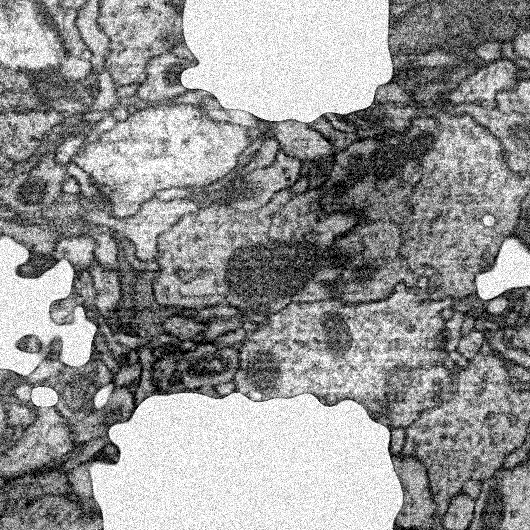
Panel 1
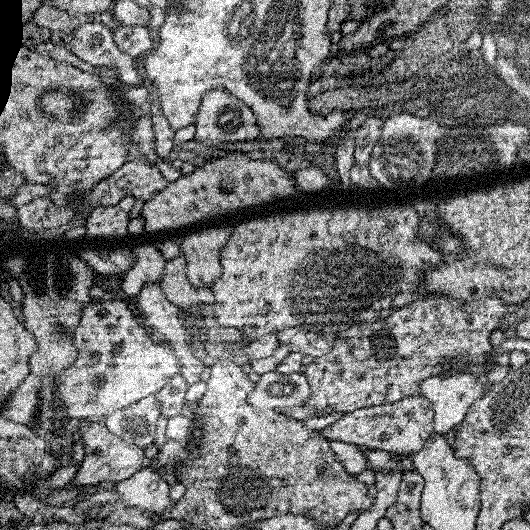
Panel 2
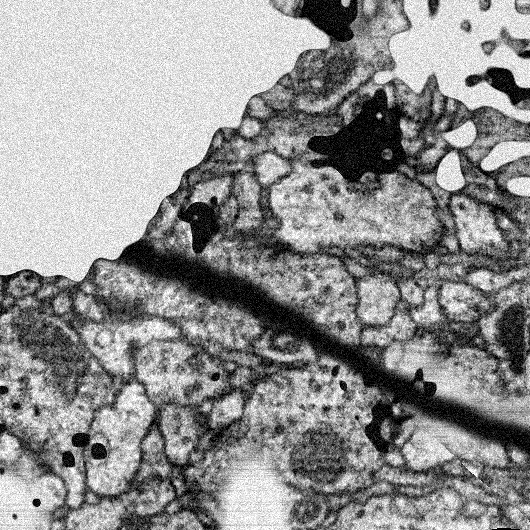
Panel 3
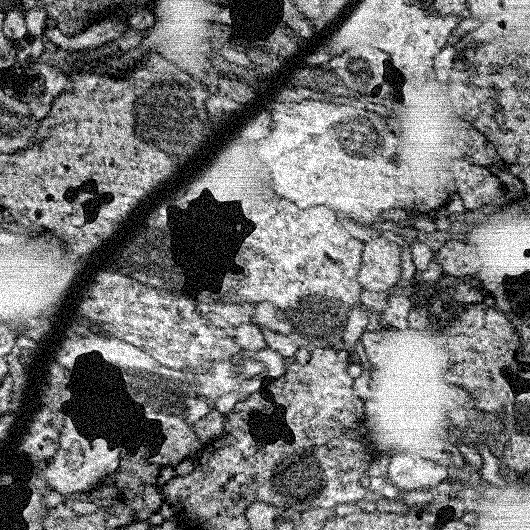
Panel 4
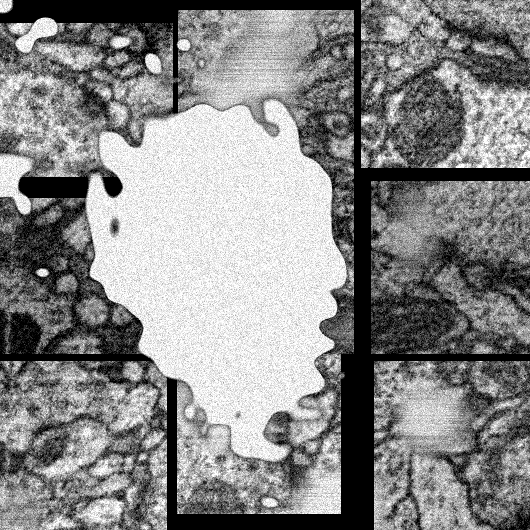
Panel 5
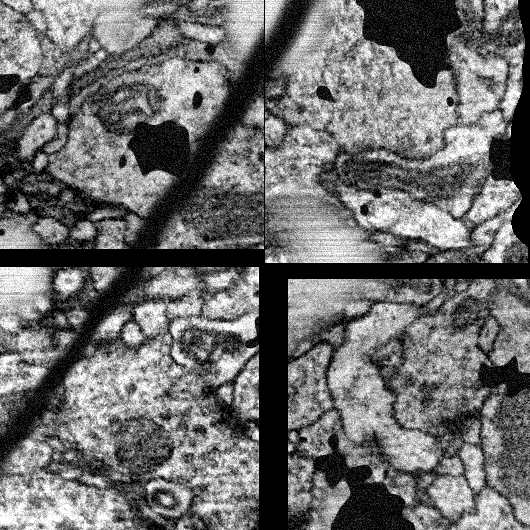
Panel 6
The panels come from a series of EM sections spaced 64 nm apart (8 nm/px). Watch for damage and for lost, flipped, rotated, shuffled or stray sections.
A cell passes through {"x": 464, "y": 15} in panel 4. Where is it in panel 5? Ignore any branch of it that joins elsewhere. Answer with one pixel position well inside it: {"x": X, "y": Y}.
{"x": 115, "y": 58}

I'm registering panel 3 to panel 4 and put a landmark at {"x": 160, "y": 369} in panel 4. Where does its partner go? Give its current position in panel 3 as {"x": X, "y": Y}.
{"x": 193, "y": 340}

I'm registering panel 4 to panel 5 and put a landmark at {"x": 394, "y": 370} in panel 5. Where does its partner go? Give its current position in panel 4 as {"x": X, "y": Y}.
{"x": 140, "y": 298}

